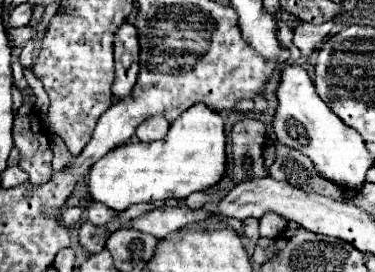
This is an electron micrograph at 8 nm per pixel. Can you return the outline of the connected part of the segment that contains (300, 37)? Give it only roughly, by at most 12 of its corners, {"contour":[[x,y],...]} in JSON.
{"contour":[[334,20],[324,26],[298,22],[292,44],[310,56],[328,36]]}

